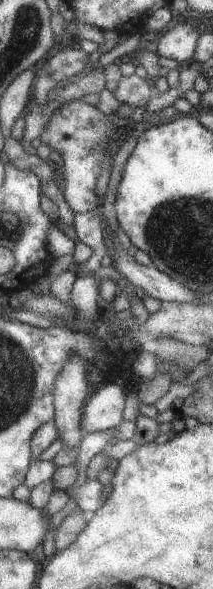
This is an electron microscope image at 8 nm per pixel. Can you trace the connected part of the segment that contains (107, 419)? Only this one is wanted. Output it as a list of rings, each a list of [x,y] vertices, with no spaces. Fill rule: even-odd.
[[[115,383],[91,390],[80,411],[82,436],[116,427],[122,417],[124,397],[125,388]]]

